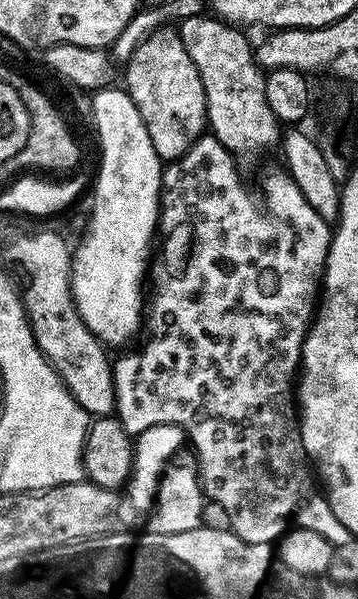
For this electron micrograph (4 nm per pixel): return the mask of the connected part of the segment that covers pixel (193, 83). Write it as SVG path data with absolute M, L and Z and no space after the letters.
M170 25L156 28L136 45L124 69L124 90L132 97L136 109L140 109L140 117L148 129L148 137L152 137L156 153L164 161L180 158L202 138L208 127L204 85L192 57L188 57L188 49L184 49L181 34Z

